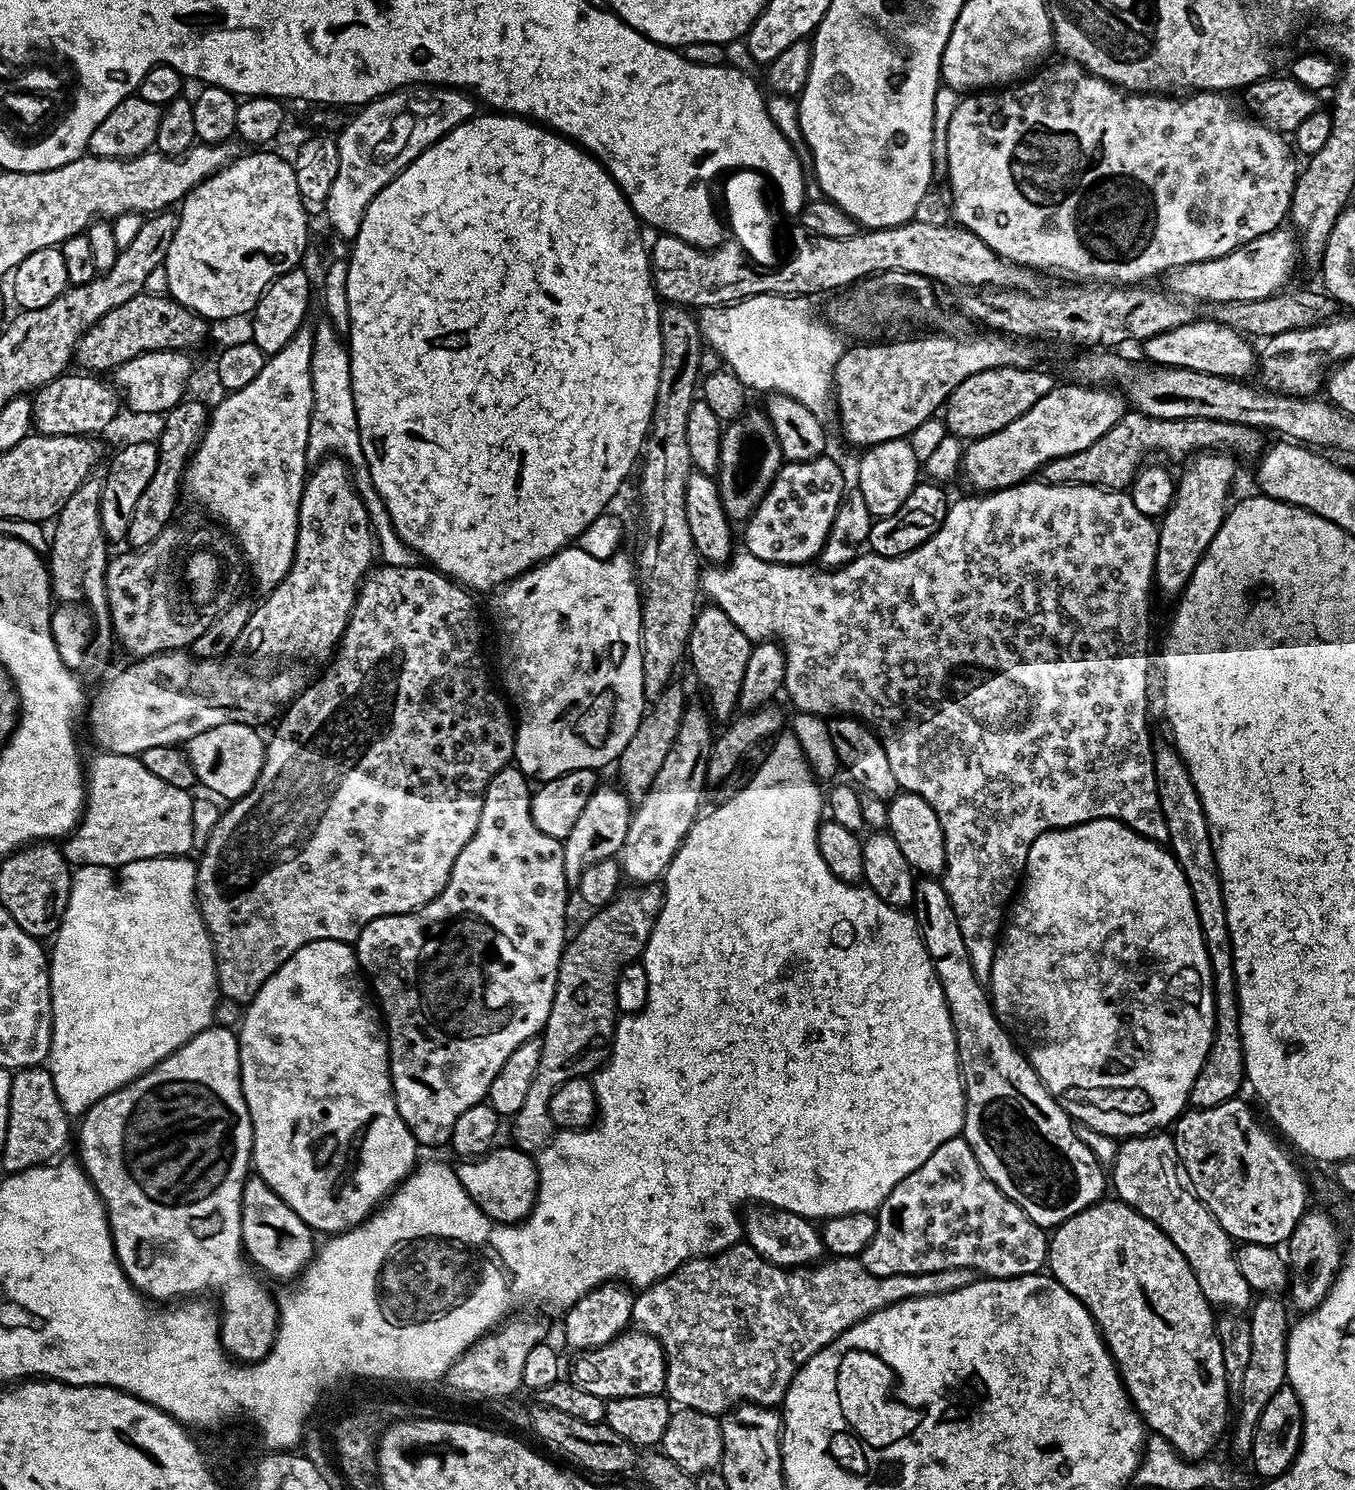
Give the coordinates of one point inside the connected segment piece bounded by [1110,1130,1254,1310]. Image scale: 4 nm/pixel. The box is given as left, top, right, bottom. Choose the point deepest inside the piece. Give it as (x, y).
(1147, 1174)

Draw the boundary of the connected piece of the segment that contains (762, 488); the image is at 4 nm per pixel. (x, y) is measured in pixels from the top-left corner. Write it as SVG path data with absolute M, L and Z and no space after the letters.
M745 410L725 427L722 434L718 483L722 506L733 521L747 521L752 511L762 502L766 490L774 482L783 463L785 463L784 452L780 449L780 439L767 411Z

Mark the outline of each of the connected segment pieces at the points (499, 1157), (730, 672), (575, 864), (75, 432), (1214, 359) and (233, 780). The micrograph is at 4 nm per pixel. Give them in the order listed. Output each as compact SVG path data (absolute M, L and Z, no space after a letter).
M515 1146L508 1148L493 1147L492 1151L487 1152L471 1162L464 1162L456 1168L456 1177L462 1182L466 1194L473 1202L484 1211L492 1220L499 1224L517 1225L521 1220L527 1220L532 1212L532 1207L536 1204L536 1162L529 1153L522 1151Z
M715 606L707 607L701 607L697 611L690 630L686 656L689 661L692 659L696 676L700 679L701 686L708 691L707 703L710 705L711 715L731 717L740 702L740 683L742 674L746 674L746 661L752 653L753 641L748 640L746 634L742 634L742 630L738 630L738 626L730 622L730 618L726 618L723 610Z
M601 783L590 794L590 802L582 810L581 816L574 821L570 834L566 834L563 840L564 853L562 854L562 866L566 874L566 882L570 886L579 885L582 874L594 862L610 860L619 857L622 846L626 842L626 830L632 821L633 807L627 796L619 787Z
M61 374L49 384L35 389L32 400L32 421L42 436L91 436L102 434L110 420L120 413L122 400L115 387L92 374Z
M1197 318L1143 341L1143 359L1162 368L1185 368L1215 376L1244 378L1258 364L1257 349L1252 349L1248 343L1249 337L1243 332L1235 332L1233 328L1227 328L1225 324L1219 324L1211 318Z
M226 722L222 726L214 726L210 730L202 730L194 738L186 741L186 751L190 758L190 766L194 766L199 787L209 788L224 802L241 800L258 782L258 774L264 765L265 737L260 737L251 724Z

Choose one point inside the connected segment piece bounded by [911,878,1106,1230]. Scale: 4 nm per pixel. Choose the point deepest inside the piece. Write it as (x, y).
(1011, 1121)

